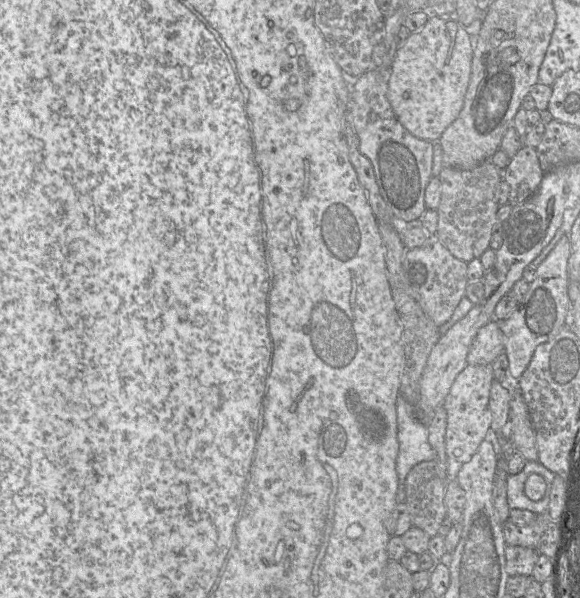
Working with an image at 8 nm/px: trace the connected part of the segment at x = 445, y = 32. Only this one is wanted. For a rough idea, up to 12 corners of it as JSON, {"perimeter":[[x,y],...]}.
{"perimeter":[[430,16],[398,46],[388,100],[437,142],[458,117],[476,36]]}

